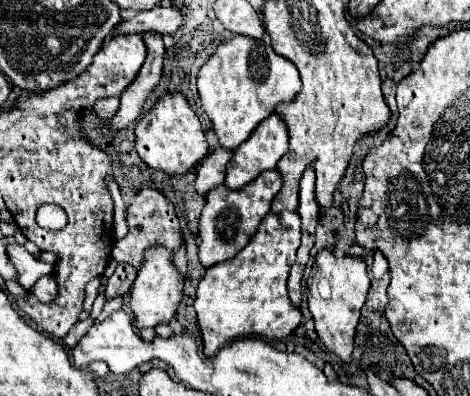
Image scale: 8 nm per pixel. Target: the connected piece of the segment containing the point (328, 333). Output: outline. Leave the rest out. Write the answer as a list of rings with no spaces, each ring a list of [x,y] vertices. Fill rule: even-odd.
[[[319,252],[315,258],[315,272],[307,284],[309,312],[315,322],[315,330],[321,342],[337,354],[345,364],[351,362],[353,342],[355,342],[355,326],[361,316],[361,308],[367,300],[369,276],[365,270],[365,260],[361,258],[335,258],[331,252]]]

